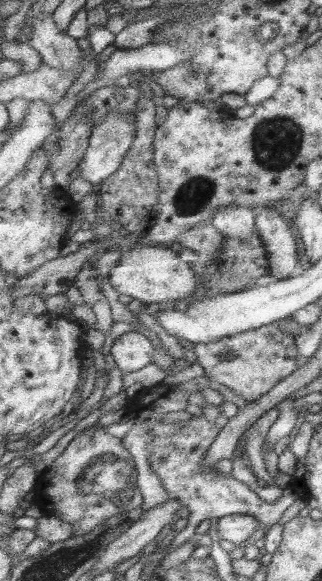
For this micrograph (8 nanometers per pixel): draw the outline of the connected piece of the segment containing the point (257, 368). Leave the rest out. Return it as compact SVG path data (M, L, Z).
M277 326L249 329L217 342L195 343L193 349L198 364L210 379L227 386L248 402L261 398L299 369L297 335L280 330Z

